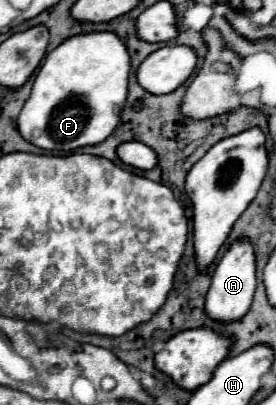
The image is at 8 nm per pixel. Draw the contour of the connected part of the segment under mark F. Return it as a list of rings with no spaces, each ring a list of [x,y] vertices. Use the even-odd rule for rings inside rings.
[[[88,33],[66,39],[46,55],[32,93],[18,117],[20,135],[46,151],[74,151],[102,143],[118,125],[128,95],[130,55],[114,33]]]

